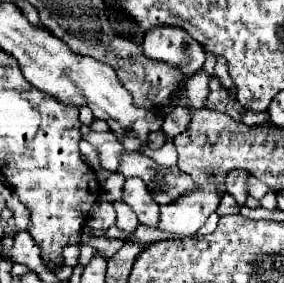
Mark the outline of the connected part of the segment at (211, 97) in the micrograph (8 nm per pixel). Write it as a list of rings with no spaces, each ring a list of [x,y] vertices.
[[[212,78],[210,80],[210,94],[206,98],[206,104],[204,104],[208,110],[218,110],[218,112],[224,112],[228,114],[230,118],[246,124],[246,126],[254,126],[254,124],[264,124],[268,122],[268,114],[266,112],[260,112],[260,114],[254,114],[254,112],[248,112],[244,108],[240,108],[240,104],[228,94],[228,90],[222,88],[222,84],[218,82],[218,78]]]

